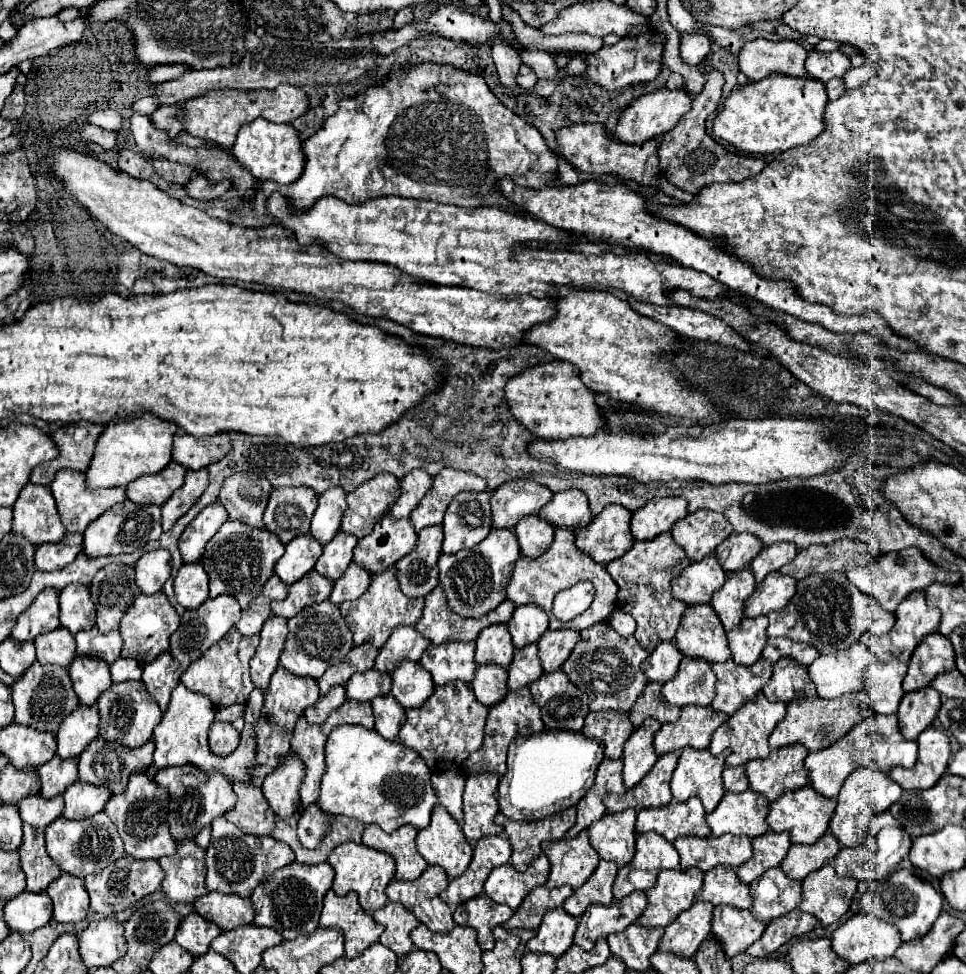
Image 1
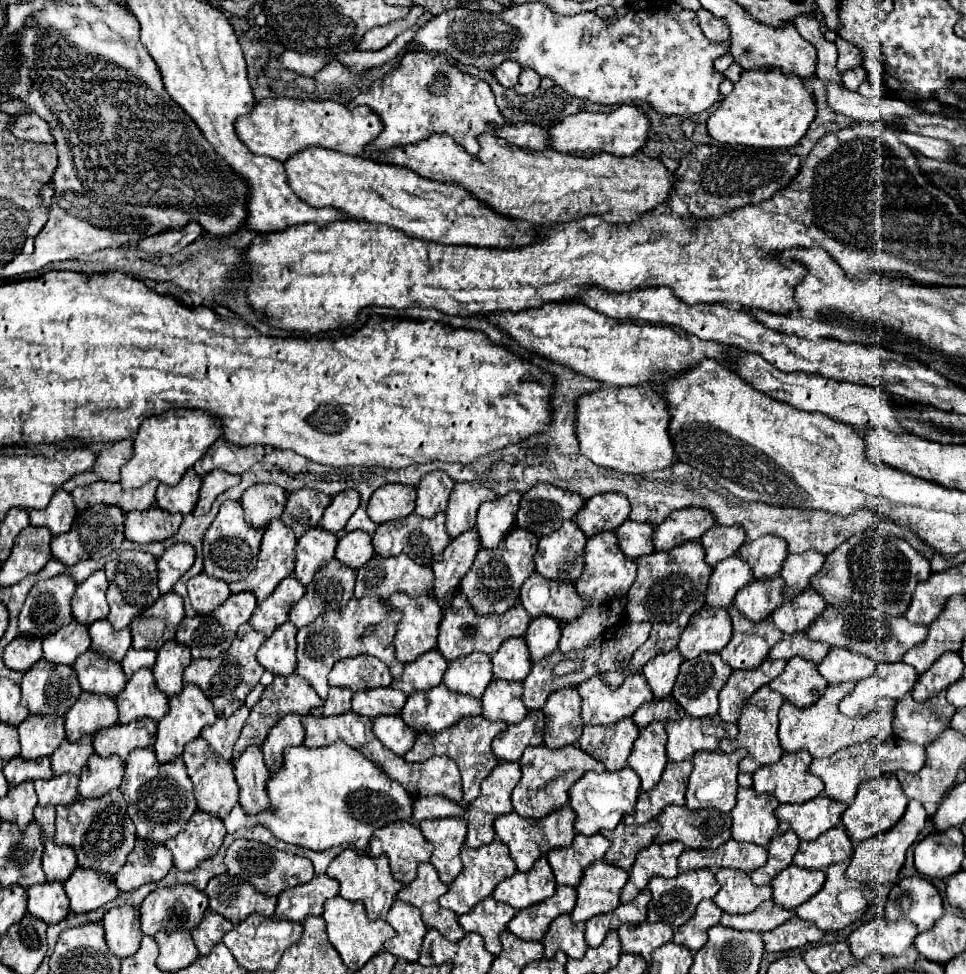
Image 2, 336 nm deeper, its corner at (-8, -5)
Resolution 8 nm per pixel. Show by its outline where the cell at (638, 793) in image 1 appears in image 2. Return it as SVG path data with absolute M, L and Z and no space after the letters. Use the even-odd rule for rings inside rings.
M669 762L665 766L665 772L655 788L649 792L641 792L637 798L635 812L625 816L625 824L645 824L649 820L655 820L661 810L669 804L683 806L685 804L685 792L687 792L687 782L689 774L693 770L693 762Z

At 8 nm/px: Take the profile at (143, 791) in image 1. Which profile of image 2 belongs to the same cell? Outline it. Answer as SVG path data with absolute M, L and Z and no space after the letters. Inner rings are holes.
M135 748L135 752L131 752L131 756L125 760L121 792L129 804L129 816L131 820L135 820L137 836L161 844L167 838L177 836L179 828L183 828L183 824L187 824L187 820L197 810L193 784L185 772L183 760L177 758L161 764L151 748Z

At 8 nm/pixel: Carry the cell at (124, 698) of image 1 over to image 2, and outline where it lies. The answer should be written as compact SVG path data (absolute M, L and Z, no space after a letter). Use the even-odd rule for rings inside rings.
M149 668L137 670L115 700L119 708L119 724L127 724L145 716L157 722L163 714L167 714L169 708L169 700L157 688L153 672Z

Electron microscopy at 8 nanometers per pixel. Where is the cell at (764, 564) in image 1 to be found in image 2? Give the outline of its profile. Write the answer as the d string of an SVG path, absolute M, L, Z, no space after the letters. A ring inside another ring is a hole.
M819 552L789 554L781 570L781 576L785 580L785 598L791 600L803 590L807 590L811 576L815 576L821 570L823 562L825 562L825 556Z

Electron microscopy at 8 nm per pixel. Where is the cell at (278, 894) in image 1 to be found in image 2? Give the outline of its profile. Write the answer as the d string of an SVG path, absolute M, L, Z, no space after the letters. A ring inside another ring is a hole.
M315 876L309 884L301 884L279 894L275 916L281 920L303 922L305 916L319 916L325 900L337 896L339 882L329 876Z

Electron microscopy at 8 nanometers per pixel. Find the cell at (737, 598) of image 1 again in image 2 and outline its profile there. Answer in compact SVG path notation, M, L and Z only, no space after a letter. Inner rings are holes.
M775 576L769 580L755 580L735 598L735 608L751 622L769 618L783 604L783 578Z

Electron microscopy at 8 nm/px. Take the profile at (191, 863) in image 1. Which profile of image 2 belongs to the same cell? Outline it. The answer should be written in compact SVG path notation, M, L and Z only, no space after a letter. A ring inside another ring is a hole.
M197 810L185 828L169 838L165 846L171 850L175 866L187 872L197 868L207 856L213 856L221 848L225 834L221 818Z

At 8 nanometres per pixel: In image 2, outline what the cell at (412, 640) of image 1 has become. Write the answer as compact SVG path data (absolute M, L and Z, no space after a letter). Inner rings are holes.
M439 650L425 652L417 660L405 664L403 676L399 680L395 680L391 686L403 690L407 696L413 694L413 692L431 690L443 680L443 674L445 674L447 666L449 664Z

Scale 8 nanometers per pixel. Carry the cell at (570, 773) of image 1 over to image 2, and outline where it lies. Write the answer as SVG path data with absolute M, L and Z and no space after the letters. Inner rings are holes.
M531 746L523 752L521 760L523 778L513 790L513 808L519 816L525 818L541 818L545 814L551 814L553 810L565 806L569 802L569 788L589 770L597 770L603 764L581 752L577 746L565 746L559 750L551 750L547 746Z

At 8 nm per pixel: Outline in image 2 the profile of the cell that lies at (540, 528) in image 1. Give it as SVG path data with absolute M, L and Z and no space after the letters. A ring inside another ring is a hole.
M569 520L551 536L539 540L535 554L537 572L547 580L563 580L575 584L583 572L583 550L587 536L583 530Z

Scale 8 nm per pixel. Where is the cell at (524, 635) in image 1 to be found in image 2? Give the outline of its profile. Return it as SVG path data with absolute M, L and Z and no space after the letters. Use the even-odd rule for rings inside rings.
M547 614L531 618L529 628L525 632L525 640L529 646L531 660L533 662L541 660L543 656L557 650L559 638L561 638L561 622L559 620L551 618Z

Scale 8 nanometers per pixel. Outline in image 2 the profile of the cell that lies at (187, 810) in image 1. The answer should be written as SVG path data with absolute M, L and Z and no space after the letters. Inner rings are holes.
M195 738L189 744L185 744L183 762L185 762L187 774L195 786L195 798L197 798L199 810L205 810L219 818L225 818L227 812L231 812L231 808L239 802L239 786L235 784L233 764L223 760L221 756L217 756L203 738Z

